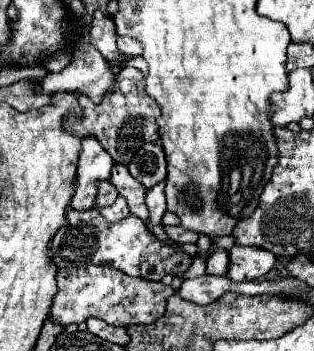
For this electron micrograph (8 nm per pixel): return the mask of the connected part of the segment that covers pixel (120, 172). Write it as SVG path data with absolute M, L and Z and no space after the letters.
M113 166L111 170L111 184L117 188L117 192L127 200L129 208L131 208L131 214L139 216L143 222L149 220L149 212L147 212L147 206L145 206L145 188L143 184L139 184L127 170L127 166Z

